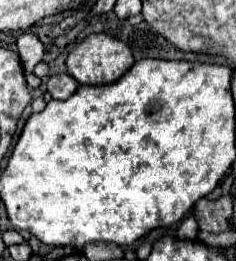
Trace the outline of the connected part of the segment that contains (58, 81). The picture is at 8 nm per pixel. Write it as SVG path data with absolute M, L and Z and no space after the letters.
M57 74L57 76L51 76L47 80L47 92L55 100L69 98L77 90L77 86L79 86L77 80L73 80L73 76L69 76L69 74Z

